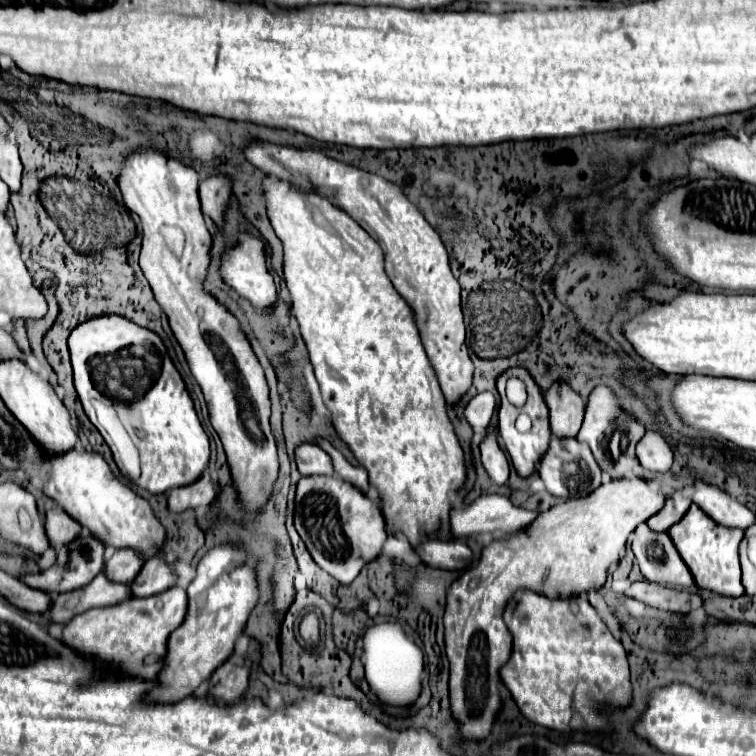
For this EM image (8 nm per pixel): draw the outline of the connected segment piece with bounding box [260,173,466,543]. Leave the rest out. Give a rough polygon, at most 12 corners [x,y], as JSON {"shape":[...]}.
{"shape":[[266,173],[338,435],[420,543],[466,479],[410,307],[348,213]]}

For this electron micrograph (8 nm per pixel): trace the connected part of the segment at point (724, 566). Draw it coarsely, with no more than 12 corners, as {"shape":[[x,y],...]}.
{"shape":[[692,503],[668,535],[700,589],[744,595],[740,529]]}

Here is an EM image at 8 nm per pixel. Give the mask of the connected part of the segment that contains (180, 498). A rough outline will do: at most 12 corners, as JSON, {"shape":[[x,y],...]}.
{"shape":[[208,471],[200,481],[172,489],[168,509],[184,513],[214,501]]}

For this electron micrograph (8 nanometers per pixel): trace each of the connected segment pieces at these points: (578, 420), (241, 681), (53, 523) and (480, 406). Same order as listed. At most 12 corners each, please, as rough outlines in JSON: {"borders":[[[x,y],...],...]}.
{"borders":[[[566,385],[546,393],[550,431],[576,437],[584,401]],[[228,657],[210,677],[210,695],[232,703],[248,687],[244,657]],[[64,509],[46,513],[52,547],[70,541],[82,527]],[[484,391],[468,401],[464,417],[476,433],[490,423],[496,399]]]}

